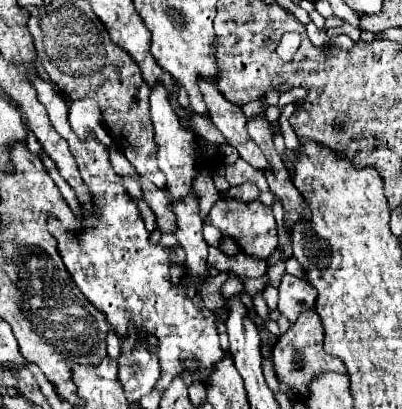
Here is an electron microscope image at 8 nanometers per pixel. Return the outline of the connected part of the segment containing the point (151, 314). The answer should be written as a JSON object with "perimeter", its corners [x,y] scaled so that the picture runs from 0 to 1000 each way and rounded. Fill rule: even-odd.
{"perimeter":[[[45,156],[55,181],[75,196],[75,205],[95,225],[95,244],[119,269],[124,298],[134,318],[174,352],[174,372],[194,401],[199,430],[229,469],[229,513],[214,513],[199,499],[204,528],[194,533],[194,567],[174,577],[154,557],[149,538],[119,528],[114,557],[134,572],[144,592],[144,616],[164,645],[164,660],[179,670],[179,685],[199,704],[199,714],[249,758],[264,768],[269,792],[284,812],[303,826],[318,822],[318,787],[328,782],[333,797],[353,817],[383,817],[398,831],[388,856],[403,895],[403,919],[388,939],[388,954],[408,958],[423,929],[453,910],[488,910],[488,905],[522,905],[547,875],[547,826],[532,792],[532,763],[507,753],[493,714],[483,704],[428,704],[423,694],[423,631],[418,606],[388,597],[368,597],[368,567],[358,557],[353,528],[343,509],[318,489],[313,465],[299,445],[299,430],[279,416],[269,391],[264,357],[239,333],[194,337],[169,298],[174,244],[164,230],[139,215],[134,200],[109,196],[90,171]]]}

